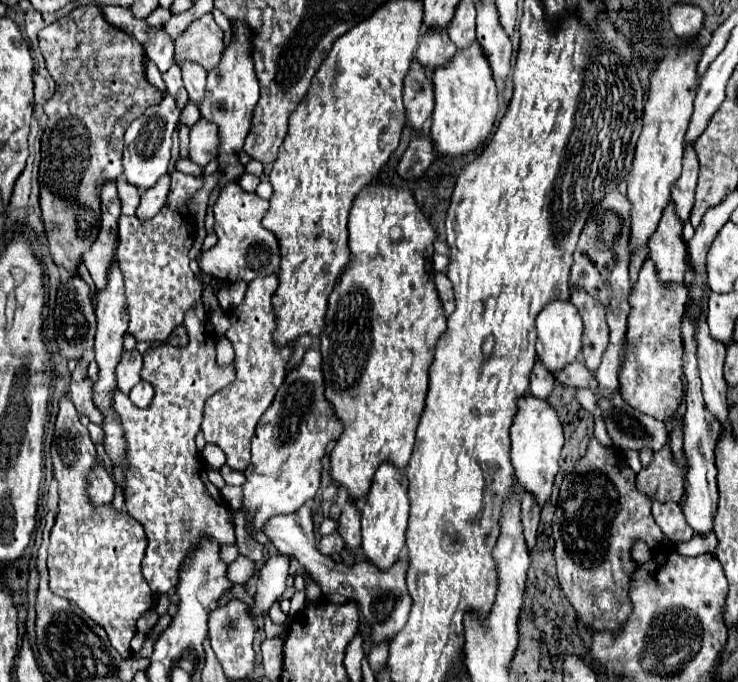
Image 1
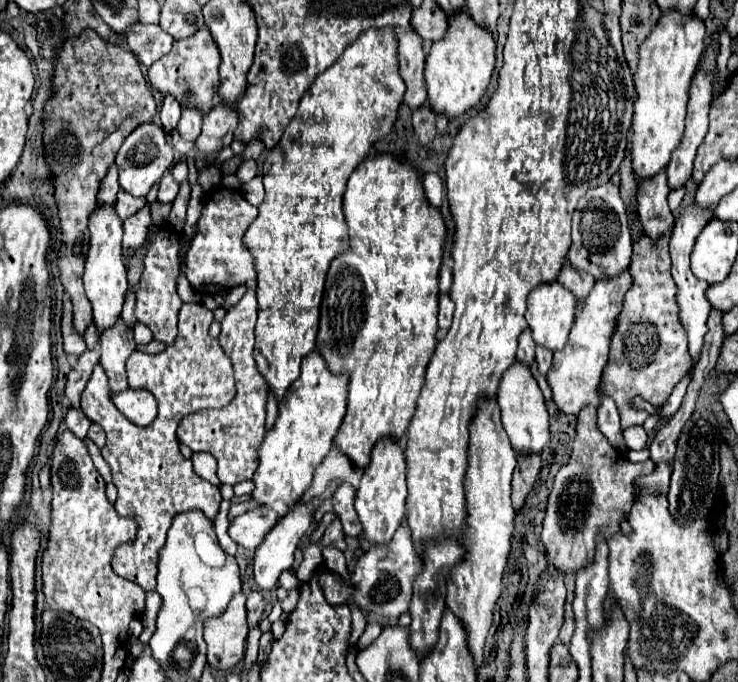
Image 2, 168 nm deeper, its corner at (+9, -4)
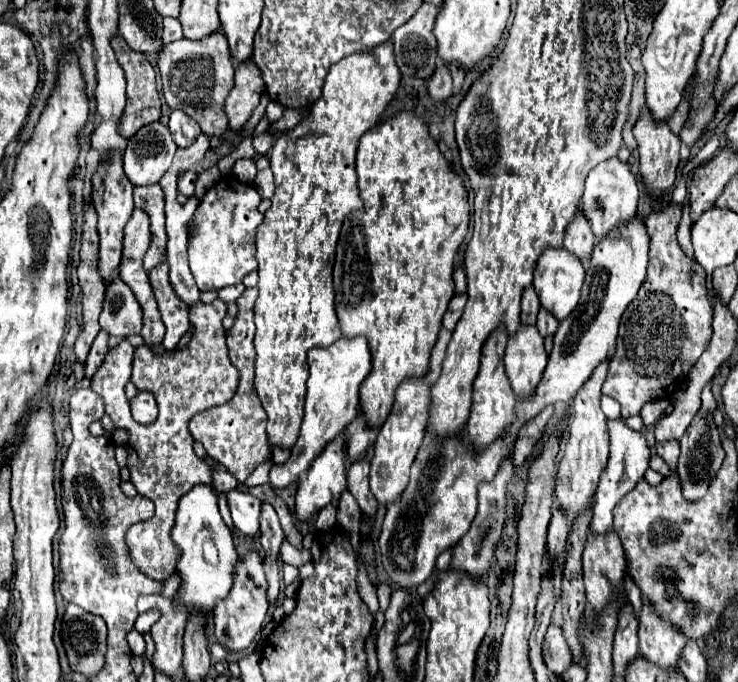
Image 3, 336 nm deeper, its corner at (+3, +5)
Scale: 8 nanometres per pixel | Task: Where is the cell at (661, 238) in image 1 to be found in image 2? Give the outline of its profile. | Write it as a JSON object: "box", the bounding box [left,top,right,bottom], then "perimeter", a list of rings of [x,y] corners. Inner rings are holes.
{"box":[637,171,675,243],"perimeter":[[[665,171],[655,175],[655,179],[649,179],[639,187],[637,203],[639,203],[639,219],[643,225],[643,233],[655,243],[669,231],[673,231],[675,219],[667,205],[667,177]]]}

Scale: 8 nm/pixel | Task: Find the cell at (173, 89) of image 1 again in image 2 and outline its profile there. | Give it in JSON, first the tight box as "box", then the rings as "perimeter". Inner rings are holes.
{"box":[159,95,181,133],"perimeter":[[[165,95],[163,107],[161,107],[161,113],[159,115],[161,115],[163,129],[169,133],[173,127],[177,127],[177,121],[179,121],[179,115],[181,115],[179,101],[173,95]]]}

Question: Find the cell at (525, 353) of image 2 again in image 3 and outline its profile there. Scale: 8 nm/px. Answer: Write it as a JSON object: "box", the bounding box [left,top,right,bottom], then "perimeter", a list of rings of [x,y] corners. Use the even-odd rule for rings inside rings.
{"box":[521,286,541,324],"perimeter":[[[527,286],[523,290],[523,298],[521,298],[521,322],[535,324],[539,308],[541,308],[541,304],[539,304],[539,298],[537,298],[533,286]]]}

